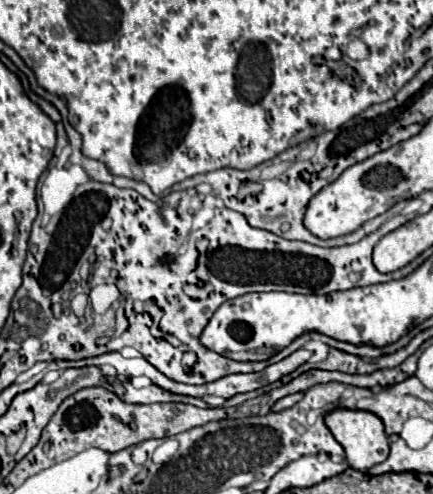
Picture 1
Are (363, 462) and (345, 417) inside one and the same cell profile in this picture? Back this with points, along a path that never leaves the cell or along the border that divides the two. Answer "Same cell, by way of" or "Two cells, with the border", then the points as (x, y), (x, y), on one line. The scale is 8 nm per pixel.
Same cell, by way of (351, 440)

